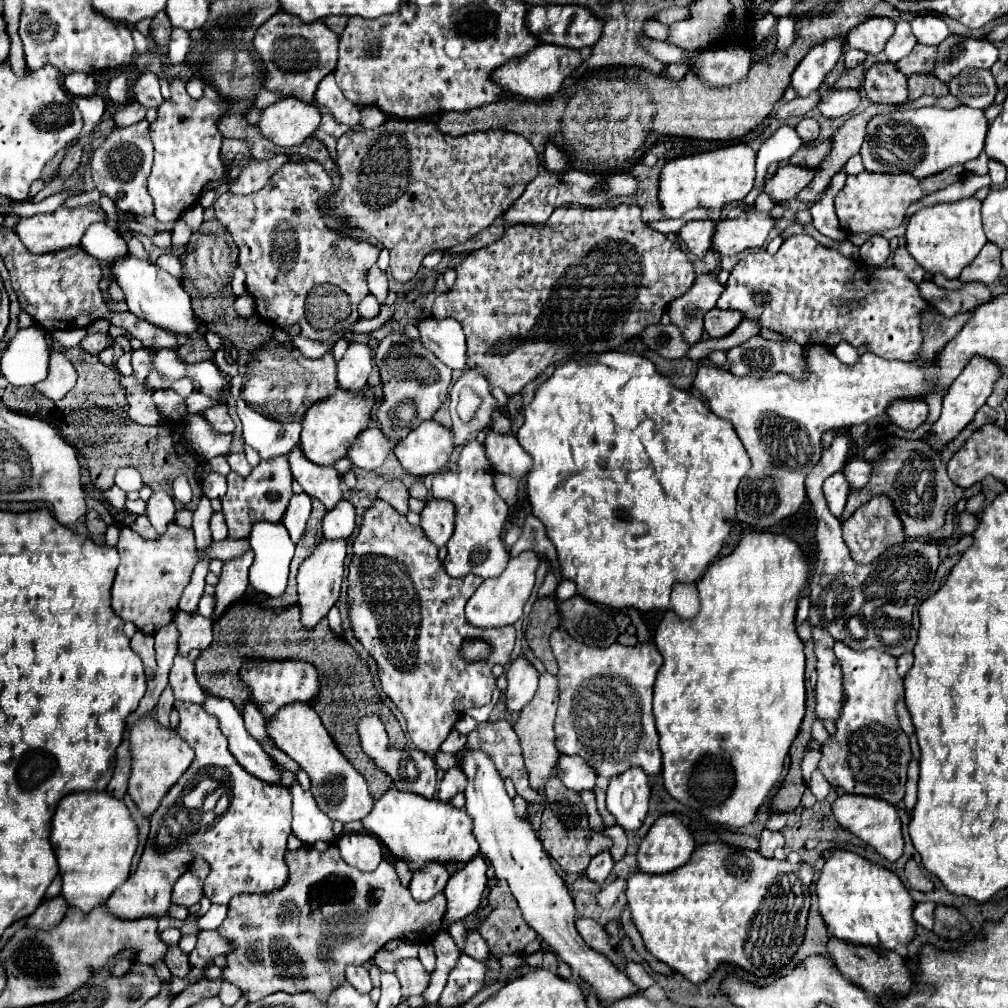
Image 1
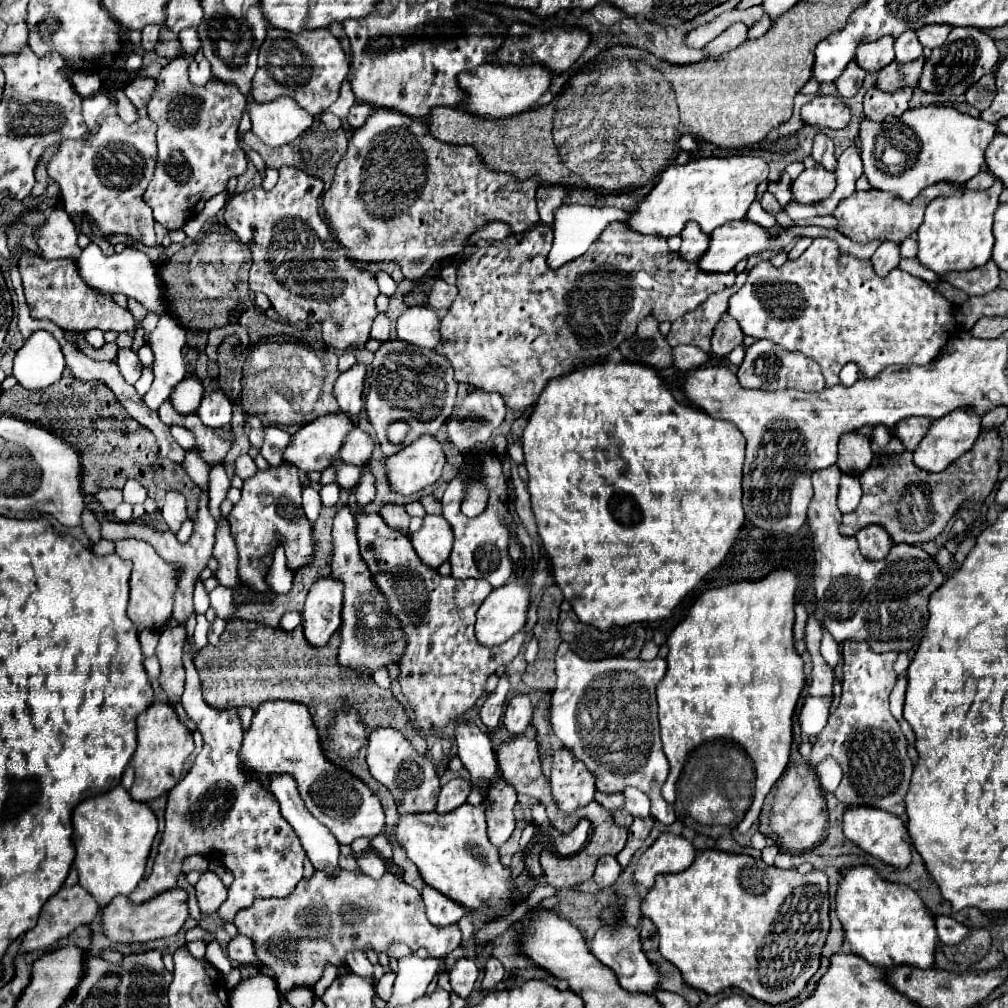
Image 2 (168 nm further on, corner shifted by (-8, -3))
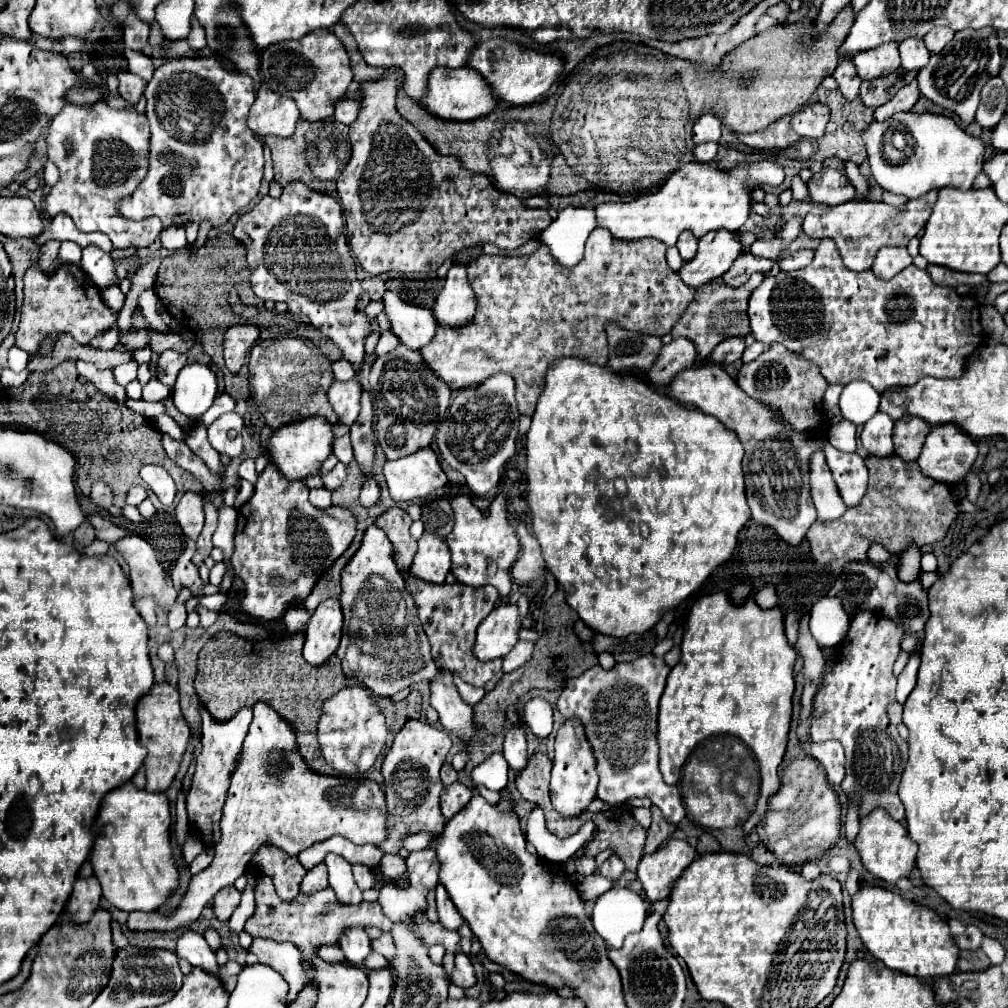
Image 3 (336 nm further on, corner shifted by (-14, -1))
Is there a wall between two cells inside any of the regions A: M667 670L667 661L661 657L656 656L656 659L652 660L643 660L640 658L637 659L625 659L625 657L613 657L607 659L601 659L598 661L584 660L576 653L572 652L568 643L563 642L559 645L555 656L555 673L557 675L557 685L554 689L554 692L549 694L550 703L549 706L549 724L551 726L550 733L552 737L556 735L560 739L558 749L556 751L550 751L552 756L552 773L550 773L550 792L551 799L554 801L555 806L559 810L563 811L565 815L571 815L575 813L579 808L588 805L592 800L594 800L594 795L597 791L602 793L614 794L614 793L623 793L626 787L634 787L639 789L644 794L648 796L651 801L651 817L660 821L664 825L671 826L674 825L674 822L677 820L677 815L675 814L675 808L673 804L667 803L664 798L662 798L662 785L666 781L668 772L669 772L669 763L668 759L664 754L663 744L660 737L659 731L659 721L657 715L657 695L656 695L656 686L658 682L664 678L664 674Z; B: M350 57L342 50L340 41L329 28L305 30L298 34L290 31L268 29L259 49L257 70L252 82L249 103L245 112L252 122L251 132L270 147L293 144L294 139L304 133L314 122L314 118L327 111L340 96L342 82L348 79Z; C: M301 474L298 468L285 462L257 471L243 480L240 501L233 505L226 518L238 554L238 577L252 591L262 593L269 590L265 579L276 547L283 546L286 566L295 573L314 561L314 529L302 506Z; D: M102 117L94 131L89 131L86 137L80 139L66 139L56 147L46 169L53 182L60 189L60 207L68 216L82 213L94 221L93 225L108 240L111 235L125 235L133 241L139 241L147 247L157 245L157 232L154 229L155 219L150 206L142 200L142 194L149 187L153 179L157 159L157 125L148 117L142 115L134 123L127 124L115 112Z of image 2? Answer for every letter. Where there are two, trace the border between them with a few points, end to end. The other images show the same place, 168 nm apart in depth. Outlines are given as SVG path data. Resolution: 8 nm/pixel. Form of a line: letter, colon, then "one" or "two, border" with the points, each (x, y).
A: two, border (559, 745), (563, 745), (583, 762), (593, 777), (597, 790)
B: two, border (250, 99), (252, 98), (257, 102), (265, 102), (287, 95), (313, 118)
C: one
D: one

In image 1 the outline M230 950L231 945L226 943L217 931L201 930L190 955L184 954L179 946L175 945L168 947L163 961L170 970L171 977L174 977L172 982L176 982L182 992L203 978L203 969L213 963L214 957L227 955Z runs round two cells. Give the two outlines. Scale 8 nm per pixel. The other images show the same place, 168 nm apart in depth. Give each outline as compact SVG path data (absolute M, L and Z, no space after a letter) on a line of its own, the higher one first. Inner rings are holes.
M201 930L198 932L194 950L188 955L189 971L183 978L174 977L172 982L178 984L180 992L186 990L186 988L195 984L194 982L198 983L198 980L203 978L203 969L213 963L214 957L227 955L230 950L231 945L226 943L226 940L223 940L217 931Z
M177 945L168 947L163 961L170 970L171 977L183 978L189 971L188 955L184 954Z

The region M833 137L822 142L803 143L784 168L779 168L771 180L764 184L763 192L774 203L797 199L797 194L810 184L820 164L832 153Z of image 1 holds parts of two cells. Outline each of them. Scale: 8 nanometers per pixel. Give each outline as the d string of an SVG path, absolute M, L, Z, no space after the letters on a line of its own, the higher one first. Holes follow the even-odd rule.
M833 137L822 142L803 143L789 160L787 165L800 166L801 168L819 169L820 164L832 153Z
M786 165L779 168L771 180L767 180L763 192L774 200L774 203L786 203L797 199L797 194L810 184L815 174L816 169Z

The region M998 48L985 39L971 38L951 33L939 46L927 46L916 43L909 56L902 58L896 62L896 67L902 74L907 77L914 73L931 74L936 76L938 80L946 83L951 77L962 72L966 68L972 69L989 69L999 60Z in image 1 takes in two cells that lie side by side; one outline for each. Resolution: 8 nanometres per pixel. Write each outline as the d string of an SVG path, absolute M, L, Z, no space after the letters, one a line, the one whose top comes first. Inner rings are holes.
M951 33L938 46L937 66L931 75L946 83L966 68L989 69L999 60L998 48L985 39Z
M916 43L909 56L896 62L896 67L907 77L914 73L931 74L937 66L938 46Z

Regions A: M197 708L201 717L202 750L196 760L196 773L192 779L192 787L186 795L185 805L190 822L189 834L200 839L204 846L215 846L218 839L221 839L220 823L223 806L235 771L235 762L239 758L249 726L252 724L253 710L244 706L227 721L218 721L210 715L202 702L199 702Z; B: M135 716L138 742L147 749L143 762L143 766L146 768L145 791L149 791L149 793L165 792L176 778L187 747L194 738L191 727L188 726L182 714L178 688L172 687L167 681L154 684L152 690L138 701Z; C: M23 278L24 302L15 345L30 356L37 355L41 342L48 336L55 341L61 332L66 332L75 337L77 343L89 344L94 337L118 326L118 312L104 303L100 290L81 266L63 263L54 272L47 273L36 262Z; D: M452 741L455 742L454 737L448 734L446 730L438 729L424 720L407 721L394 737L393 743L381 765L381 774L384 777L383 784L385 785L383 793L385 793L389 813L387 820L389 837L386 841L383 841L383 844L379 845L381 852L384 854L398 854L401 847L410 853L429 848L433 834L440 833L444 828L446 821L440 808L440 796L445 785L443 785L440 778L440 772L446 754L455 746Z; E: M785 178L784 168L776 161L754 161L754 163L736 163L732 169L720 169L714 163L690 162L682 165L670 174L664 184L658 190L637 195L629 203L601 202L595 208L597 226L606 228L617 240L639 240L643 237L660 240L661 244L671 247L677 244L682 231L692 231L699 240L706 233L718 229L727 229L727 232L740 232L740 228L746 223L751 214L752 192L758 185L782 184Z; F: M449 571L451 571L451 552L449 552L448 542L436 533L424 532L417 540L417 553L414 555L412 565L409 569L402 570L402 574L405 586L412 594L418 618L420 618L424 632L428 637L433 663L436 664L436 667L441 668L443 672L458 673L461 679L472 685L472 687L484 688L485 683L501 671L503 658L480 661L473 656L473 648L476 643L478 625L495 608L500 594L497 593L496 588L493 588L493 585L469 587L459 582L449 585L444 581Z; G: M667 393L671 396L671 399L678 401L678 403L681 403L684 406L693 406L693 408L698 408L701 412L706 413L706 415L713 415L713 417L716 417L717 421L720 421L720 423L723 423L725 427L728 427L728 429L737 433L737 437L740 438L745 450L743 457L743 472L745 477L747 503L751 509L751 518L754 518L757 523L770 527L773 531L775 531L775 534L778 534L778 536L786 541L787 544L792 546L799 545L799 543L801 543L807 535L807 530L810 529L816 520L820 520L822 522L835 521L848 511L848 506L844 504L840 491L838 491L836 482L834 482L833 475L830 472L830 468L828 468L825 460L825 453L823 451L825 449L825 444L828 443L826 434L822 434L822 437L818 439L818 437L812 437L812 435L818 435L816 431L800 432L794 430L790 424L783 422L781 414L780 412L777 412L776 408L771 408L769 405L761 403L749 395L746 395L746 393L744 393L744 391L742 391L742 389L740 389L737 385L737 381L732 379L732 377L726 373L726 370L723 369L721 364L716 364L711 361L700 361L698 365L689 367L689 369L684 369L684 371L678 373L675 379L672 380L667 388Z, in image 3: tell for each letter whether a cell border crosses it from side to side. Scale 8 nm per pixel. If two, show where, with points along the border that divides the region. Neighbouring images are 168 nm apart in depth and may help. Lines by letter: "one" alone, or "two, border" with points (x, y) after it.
A: one
B: one
C: one
D: two, border (433, 833), (431, 831), (418, 831), (408, 834), (400, 841), (401, 846)
E: one
F: two, border (410, 568), (410, 571), (415, 576), (428, 583), (445, 583)
G: two, border (822, 452), (814, 452), (808, 461), (808, 483), (817, 519)

